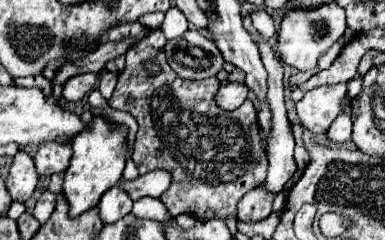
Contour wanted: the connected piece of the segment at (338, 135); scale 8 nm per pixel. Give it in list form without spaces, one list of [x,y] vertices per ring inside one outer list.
[[[344,108],[344,112],[332,122],[332,126],[328,128],[326,136],[330,142],[334,144],[346,144],[350,140],[352,134],[352,120],[350,120],[350,110]]]

